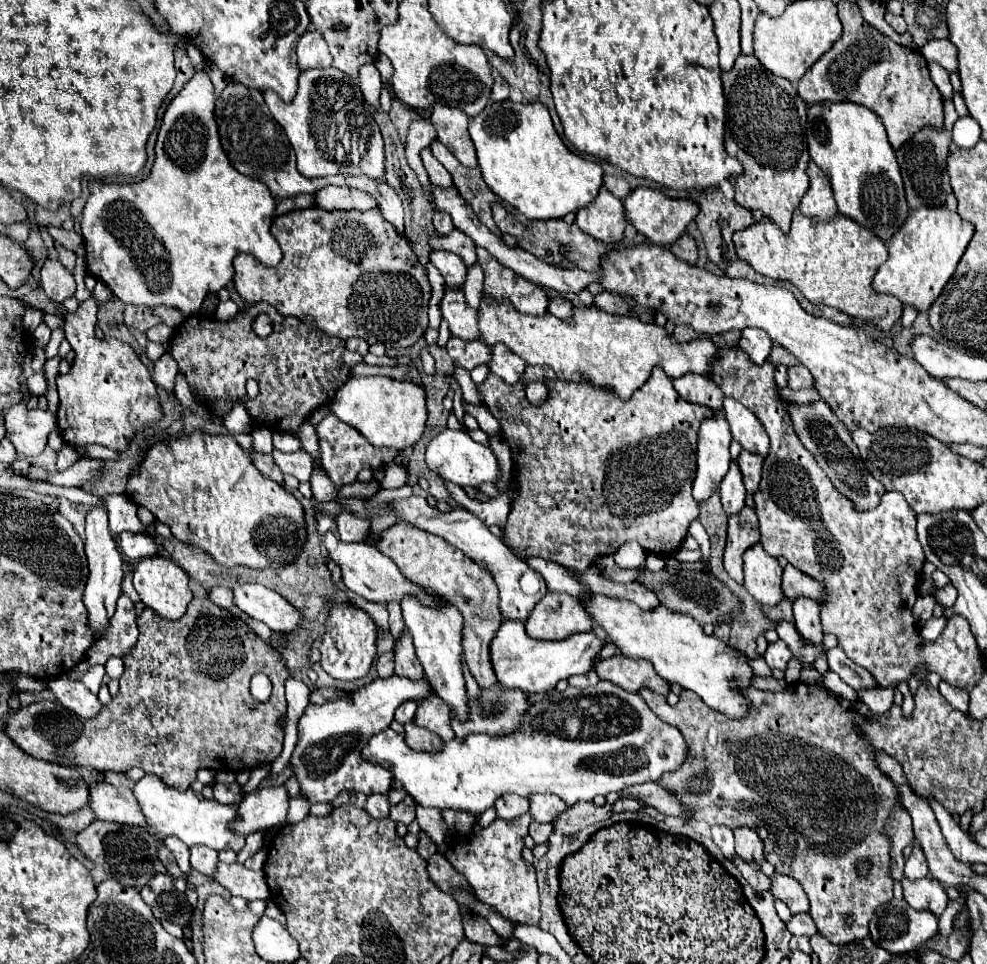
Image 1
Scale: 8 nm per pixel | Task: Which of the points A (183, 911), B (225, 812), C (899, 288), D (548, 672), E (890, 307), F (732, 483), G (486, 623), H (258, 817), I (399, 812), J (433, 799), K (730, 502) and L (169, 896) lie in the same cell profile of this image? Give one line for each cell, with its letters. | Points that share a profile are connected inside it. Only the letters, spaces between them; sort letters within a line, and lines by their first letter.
A L
B
C
D
E
F K
G
H
I
J

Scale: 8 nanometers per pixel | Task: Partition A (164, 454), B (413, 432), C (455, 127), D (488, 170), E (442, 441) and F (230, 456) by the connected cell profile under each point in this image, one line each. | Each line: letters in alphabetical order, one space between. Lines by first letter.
A F
B
C
D
E

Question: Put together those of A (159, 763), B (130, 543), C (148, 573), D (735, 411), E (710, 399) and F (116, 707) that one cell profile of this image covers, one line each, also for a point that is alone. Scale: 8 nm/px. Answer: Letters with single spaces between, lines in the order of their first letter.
A F
B
C
D
E

